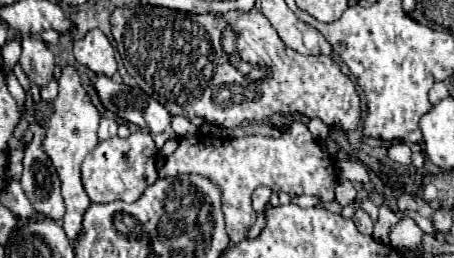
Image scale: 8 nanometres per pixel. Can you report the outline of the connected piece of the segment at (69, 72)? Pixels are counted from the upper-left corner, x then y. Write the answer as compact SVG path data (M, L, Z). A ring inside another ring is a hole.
M67 66L59 78L59 96L55 98L55 112L51 112L47 108L45 102L43 104L43 112L49 116L49 126L45 128L45 142L43 142L43 150L49 154L53 166L57 168L57 174L61 178L61 194L65 200L65 218L63 218L63 230L67 234L67 238L73 242L79 238L81 234L81 220L83 214L87 212L87 208L91 206L89 196L85 194L85 188L81 184L81 172L79 166L85 160L85 156L89 152L93 152L93 148L97 146L97 128L99 128L99 112L95 110L95 106L89 102L87 92L81 86L79 74L77 70L73 70L71 66Z

